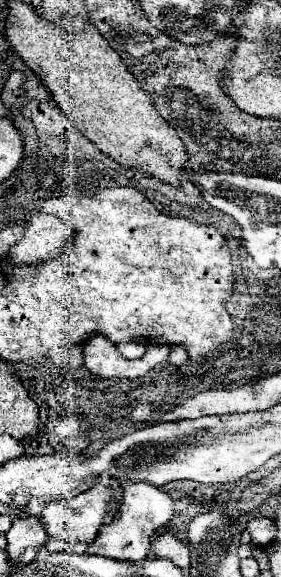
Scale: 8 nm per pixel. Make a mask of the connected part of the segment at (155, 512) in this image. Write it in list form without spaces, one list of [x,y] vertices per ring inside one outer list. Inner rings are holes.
[[[145,483],[129,485],[123,491],[121,503],[117,507],[117,517],[109,525],[103,525],[99,529],[99,535],[87,547],[87,553],[105,555],[113,559],[125,559],[125,561],[143,561],[147,559],[151,537],[167,529],[171,521],[173,521],[173,499],[167,493],[163,493],[161,489],[153,485],[145,485]]]

